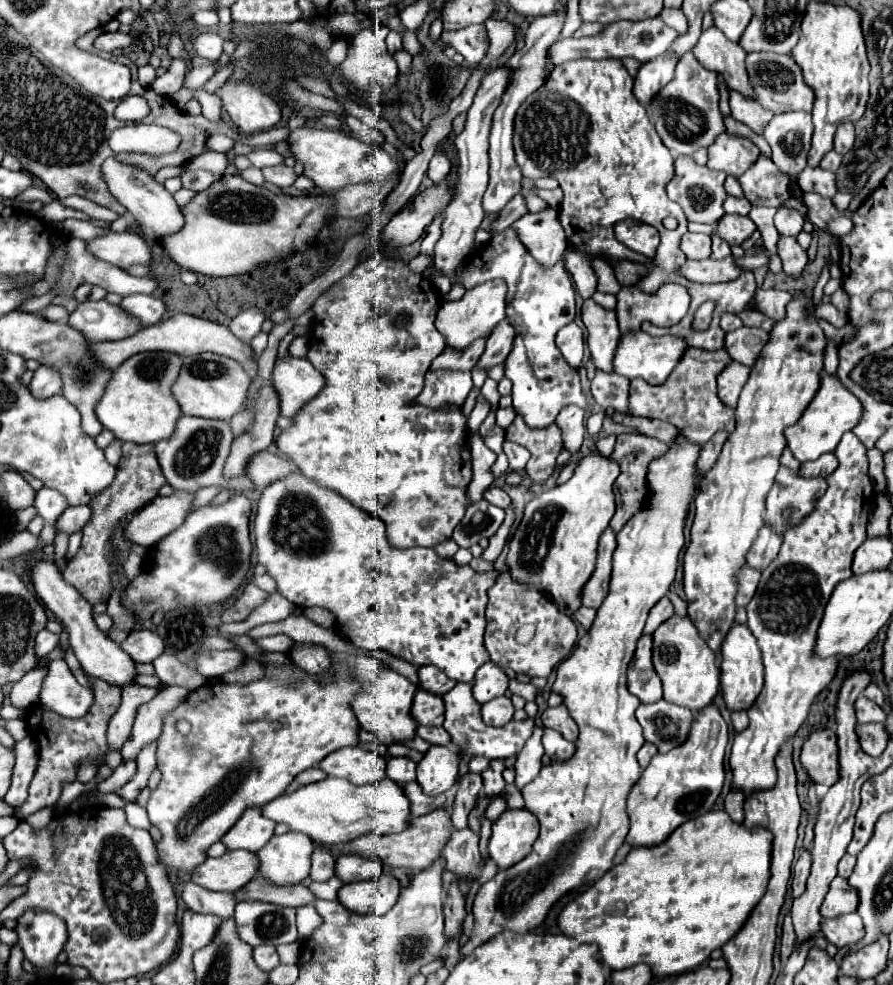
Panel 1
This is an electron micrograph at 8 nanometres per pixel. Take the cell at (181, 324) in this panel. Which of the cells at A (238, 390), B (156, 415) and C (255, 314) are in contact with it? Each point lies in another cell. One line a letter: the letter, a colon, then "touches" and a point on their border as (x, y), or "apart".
A: touches (220, 354)
B: touches (149, 351)
C: touches (237, 337)

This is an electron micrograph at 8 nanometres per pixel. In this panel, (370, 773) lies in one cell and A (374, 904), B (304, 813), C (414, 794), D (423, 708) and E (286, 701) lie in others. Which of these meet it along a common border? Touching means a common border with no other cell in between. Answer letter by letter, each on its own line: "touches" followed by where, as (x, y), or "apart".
A: apart
B: touches (355, 783)
C: apart
D: apart
E: touches (335, 750)

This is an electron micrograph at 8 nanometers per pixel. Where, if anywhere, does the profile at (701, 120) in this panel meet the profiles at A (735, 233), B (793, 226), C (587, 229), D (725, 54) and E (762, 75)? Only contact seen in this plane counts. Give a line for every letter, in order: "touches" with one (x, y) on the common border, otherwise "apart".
A: apart
B: apart
C: touches (658, 133)
D: touches (703, 65)
E: apart

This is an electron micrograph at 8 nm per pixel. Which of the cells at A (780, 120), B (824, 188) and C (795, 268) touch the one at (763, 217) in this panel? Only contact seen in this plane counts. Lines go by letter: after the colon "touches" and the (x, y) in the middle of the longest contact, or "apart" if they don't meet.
A: apart
B: apart
C: touches (775, 245)

